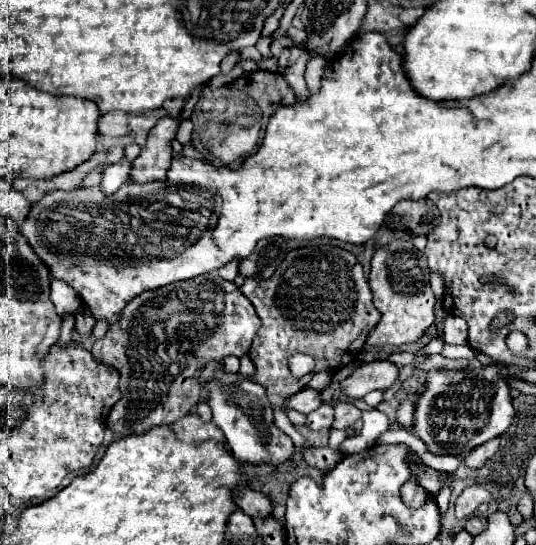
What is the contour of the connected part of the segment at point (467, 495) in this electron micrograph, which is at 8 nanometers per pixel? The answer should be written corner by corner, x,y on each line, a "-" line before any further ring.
471,486
471,488
463,490
461,496
457,498
455,514
457,514
457,518
467,518
477,510
479,504
491,504
491,502
493,502
493,496
485,488

